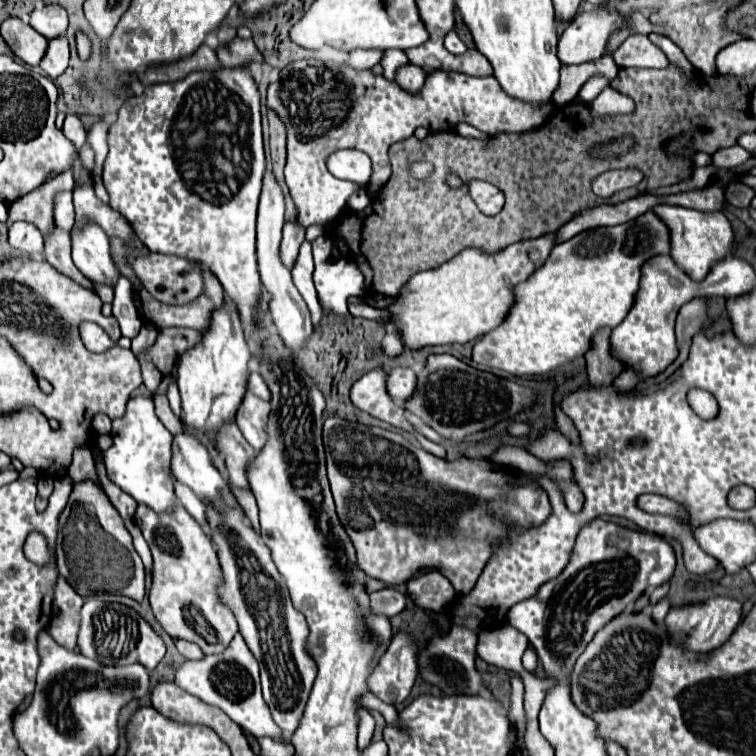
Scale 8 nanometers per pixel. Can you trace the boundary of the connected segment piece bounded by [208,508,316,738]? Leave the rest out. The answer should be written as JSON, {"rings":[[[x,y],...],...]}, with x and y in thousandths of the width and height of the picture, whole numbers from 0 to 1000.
{"rings":[[[275,672],[275,690],[280,714],[288,722],[288,738],[296,759],[296,772],[291,778],[294,796],[312,812],[317,836],[344,878],[347,902],[384,905],[378,907],[378,918],[370,918],[370,910],[347,910],[362,955],[373,963],[378,976],[384,976],[399,950],[413,902],[418,897],[418,878],[402,860],[407,844],[405,820],[384,799],[381,778],[357,738],[357,728],[344,720],[339,704],[323,693],[323,680],[315,675],[286,677]]]}

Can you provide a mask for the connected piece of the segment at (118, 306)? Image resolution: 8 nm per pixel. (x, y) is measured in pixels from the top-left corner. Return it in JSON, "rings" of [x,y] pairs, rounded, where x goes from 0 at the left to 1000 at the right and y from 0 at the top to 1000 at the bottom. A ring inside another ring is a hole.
{"rings":[[[161,365],[151,378],[148,401],[151,418],[156,425],[161,444],[177,447],[184,440],[189,423],[180,413],[180,402],[175,396],[175,378],[171,369]]]}

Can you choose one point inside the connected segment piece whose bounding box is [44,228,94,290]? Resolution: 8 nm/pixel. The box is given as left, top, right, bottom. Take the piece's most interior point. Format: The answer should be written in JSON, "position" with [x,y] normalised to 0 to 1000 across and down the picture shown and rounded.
{"position":[75,325]}

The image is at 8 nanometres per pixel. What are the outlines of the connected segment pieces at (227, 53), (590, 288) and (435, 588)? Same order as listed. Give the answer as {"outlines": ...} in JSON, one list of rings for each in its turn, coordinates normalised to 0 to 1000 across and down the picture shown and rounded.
{"outlines":[[[[310,50],[310,56],[299,63],[288,63],[288,79],[296,85],[296,90],[323,90],[336,82],[349,82],[347,71],[341,69],[339,58],[333,53],[317,53]]],[[[854,280],[828,296],[794,299],[767,307],[765,312],[733,325],[722,349],[712,354],[712,360],[706,360],[696,373],[685,376],[683,402],[677,405],[669,423],[630,452],[624,476],[646,483],[651,491],[661,488],[673,496],[694,499],[725,495],[757,479],[759,474],[772,471],[783,460],[783,444],[791,437],[810,437],[828,421],[847,381],[849,349],[876,336],[886,336],[886,304],[865,280]]],[[[566,759],[540,770],[540,788],[558,804],[569,804],[574,810],[587,810],[595,796],[603,791],[603,783],[585,759]]]]}

